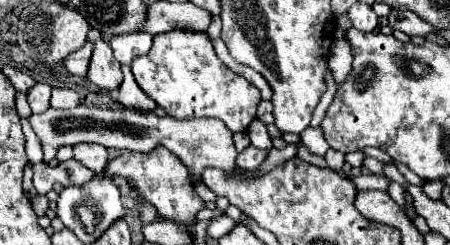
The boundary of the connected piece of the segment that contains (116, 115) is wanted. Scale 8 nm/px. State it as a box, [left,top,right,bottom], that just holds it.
[30,106,236,176]

